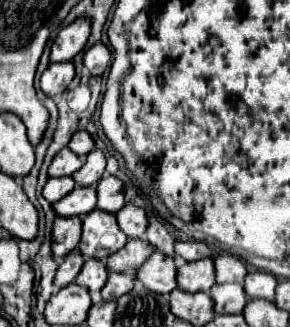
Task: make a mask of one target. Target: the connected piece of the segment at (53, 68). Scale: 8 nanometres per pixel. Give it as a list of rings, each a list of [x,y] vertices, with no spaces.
[[[71,62],[49,64],[49,68],[41,74],[41,90],[45,96],[55,98],[65,92],[65,88],[71,84],[73,78],[75,78],[75,70]]]

